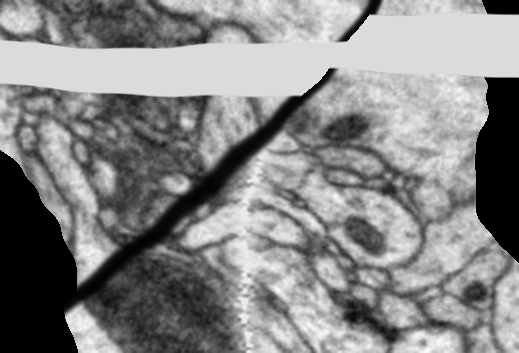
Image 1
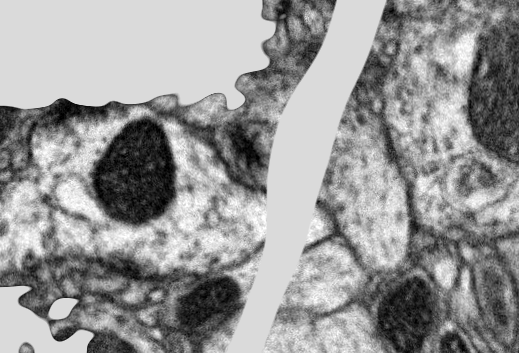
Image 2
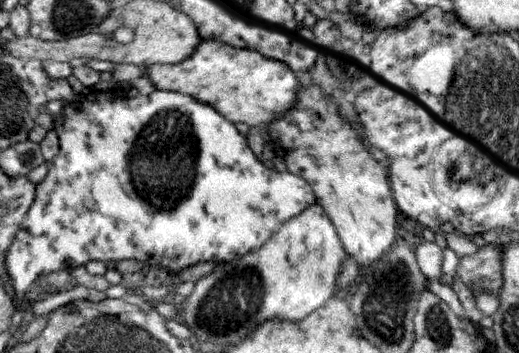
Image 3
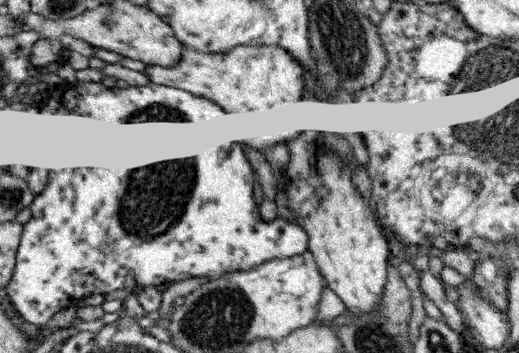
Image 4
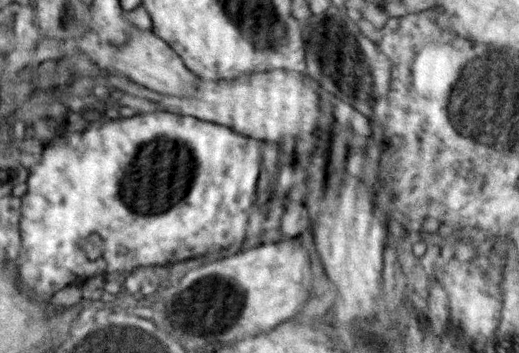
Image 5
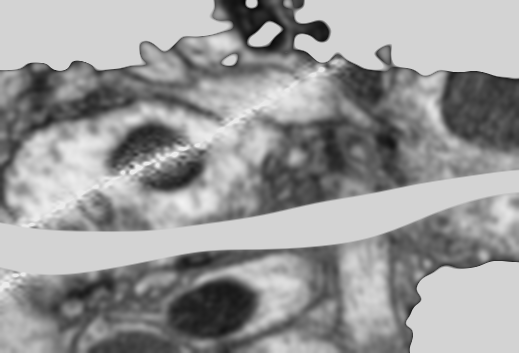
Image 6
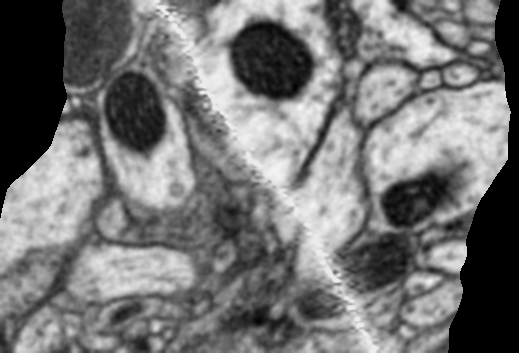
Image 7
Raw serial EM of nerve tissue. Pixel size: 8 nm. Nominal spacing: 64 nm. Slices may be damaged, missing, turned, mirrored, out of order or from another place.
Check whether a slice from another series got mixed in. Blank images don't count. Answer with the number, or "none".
1

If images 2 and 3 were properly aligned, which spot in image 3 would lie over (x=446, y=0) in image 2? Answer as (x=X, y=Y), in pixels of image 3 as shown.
(x=419, y=19)

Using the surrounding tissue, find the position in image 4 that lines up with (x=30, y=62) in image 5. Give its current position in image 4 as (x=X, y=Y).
(x=23, y=43)

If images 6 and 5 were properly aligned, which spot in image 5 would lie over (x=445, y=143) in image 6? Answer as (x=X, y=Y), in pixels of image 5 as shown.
(x=449, y=145)

